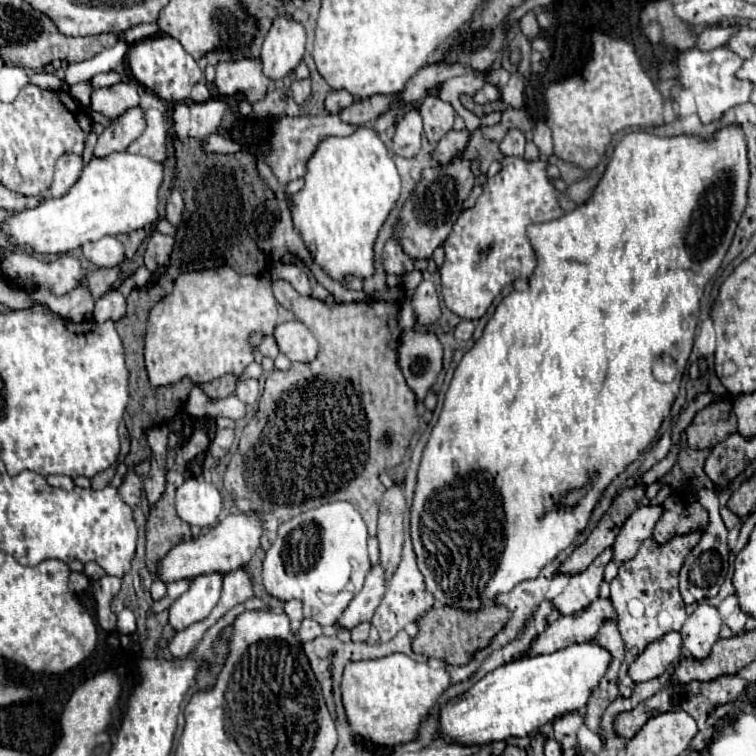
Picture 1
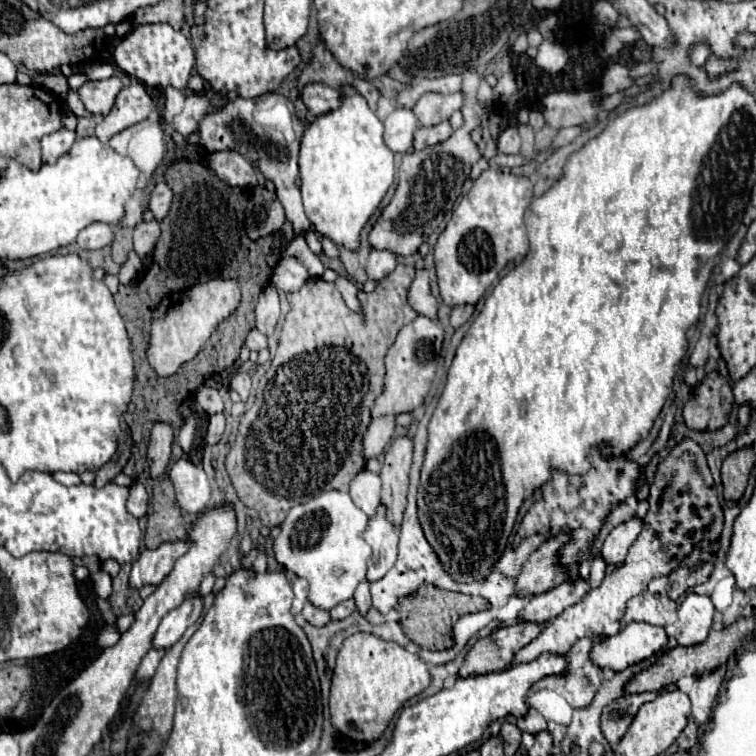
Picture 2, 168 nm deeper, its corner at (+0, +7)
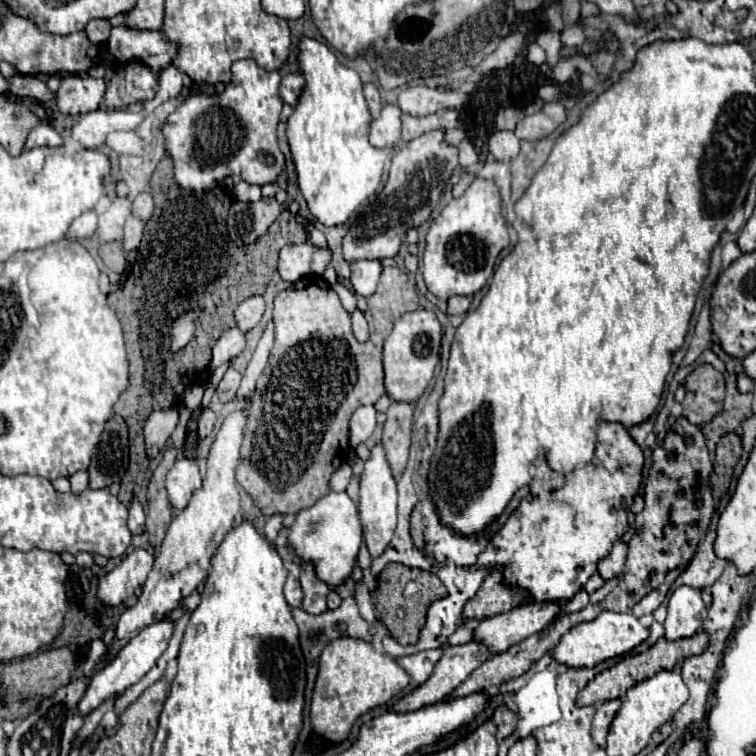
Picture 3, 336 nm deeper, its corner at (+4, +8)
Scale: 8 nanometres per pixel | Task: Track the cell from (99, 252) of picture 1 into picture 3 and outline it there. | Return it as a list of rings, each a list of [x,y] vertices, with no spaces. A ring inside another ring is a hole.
[[[86,212],[82,214],[80,218],[76,218],[66,234],[66,238],[92,238],[92,234],[96,232],[96,222],[98,222],[98,216],[96,212]]]

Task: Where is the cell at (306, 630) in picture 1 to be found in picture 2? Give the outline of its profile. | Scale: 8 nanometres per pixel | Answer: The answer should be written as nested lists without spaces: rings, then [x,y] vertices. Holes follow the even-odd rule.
[[[310,601],[304,605],[302,615],[304,615],[304,619],[306,619],[308,623],[312,623],[312,625],[316,625],[316,627],[322,627],[322,625],[326,625],[326,623],[330,621],[330,613],[324,611],[324,609],[314,607]]]

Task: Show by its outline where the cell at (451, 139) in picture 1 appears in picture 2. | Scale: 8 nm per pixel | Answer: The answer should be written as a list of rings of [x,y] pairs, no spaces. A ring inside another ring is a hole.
[[[442,121],[434,127],[418,127],[418,131],[414,133],[414,149],[424,149],[428,145],[436,145],[444,139],[448,139],[452,135],[452,127],[448,121]]]

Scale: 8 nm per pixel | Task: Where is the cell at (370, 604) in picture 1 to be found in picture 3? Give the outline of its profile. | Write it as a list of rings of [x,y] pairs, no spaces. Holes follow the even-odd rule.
[[[382,446],[372,448],[370,460],[364,464],[364,472],[360,476],[360,522],[364,528],[364,542],[372,558],[384,554],[390,546],[390,540],[396,530],[396,480],[390,474],[390,468],[384,458]]]

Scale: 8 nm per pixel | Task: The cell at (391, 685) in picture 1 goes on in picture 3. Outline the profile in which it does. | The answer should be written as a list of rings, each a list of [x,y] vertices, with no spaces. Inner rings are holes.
[[[342,636],[326,644],[320,656],[320,672],[310,706],[310,722],[316,734],[344,742],[354,722],[372,708],[388,704],[398,692],[412,682],[412,676],[388,654],[380,652],[372,642]]]

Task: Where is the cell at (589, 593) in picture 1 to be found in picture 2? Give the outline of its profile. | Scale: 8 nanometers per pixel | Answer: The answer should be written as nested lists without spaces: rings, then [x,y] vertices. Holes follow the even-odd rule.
[[[578,579],[576,583],[562,583],[542,595],[536,595],[520,613],[518,619],[524,623],[546,623],[558,617],[564,609],[576,605],[586,593],[590,585],[586,579]]]

